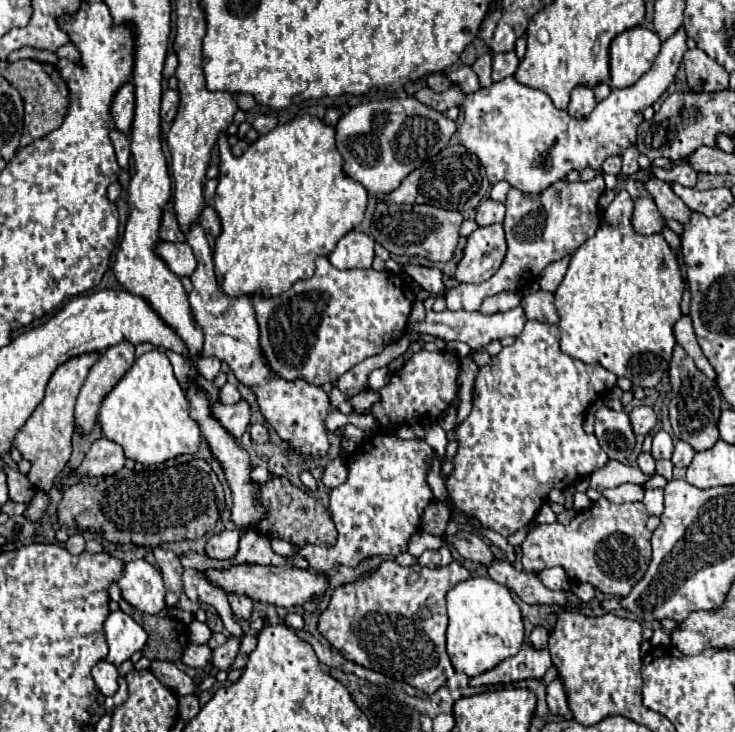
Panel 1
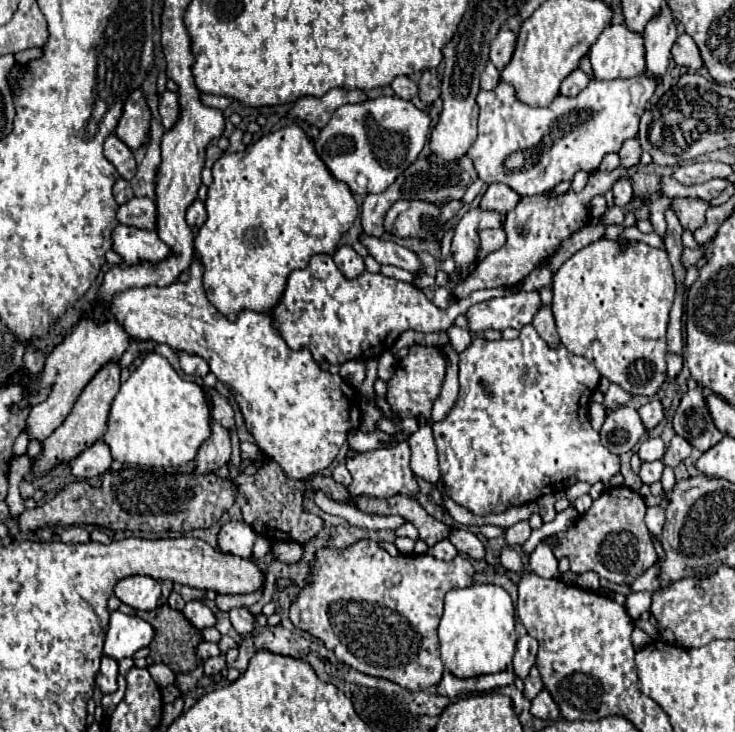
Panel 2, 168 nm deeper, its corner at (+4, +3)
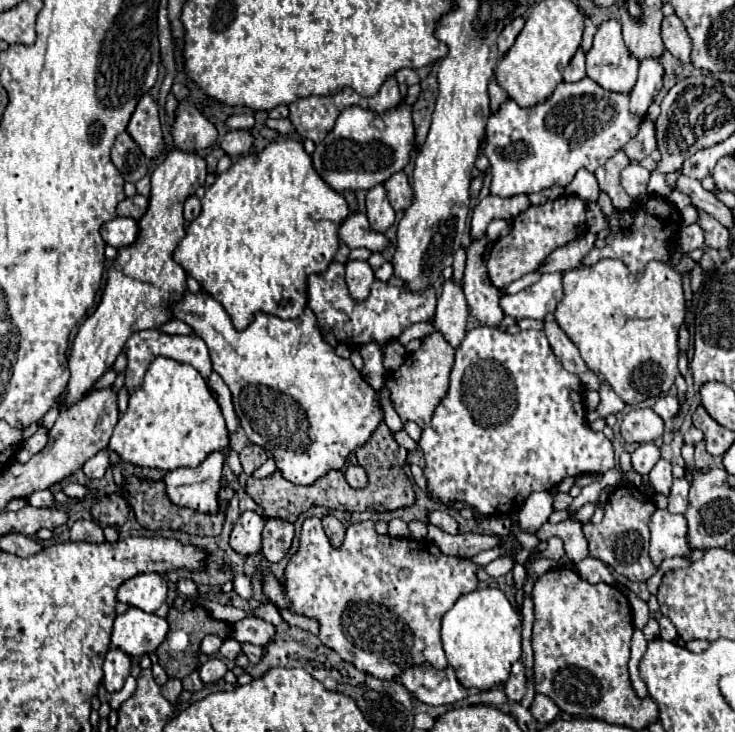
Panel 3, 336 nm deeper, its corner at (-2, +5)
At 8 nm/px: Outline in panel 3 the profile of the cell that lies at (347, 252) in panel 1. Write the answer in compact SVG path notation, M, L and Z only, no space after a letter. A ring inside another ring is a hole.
M348 261L346 263L346 283L356 301L362 301L370 293L374 281L374 271L368 261Z

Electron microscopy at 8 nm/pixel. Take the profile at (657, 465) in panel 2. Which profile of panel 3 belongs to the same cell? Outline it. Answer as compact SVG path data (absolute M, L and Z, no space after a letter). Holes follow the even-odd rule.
M660 459L652 467L652 471L650 471L650 483L656 489L656 493L664 493L664 495L670 493L670 487L672 487L672 465L670 465L670 461Z

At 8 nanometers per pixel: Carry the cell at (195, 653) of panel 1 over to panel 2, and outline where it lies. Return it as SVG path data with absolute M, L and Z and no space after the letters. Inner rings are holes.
M204 641L204 643L198 645L196 653L198 653L200 659L208 659L208 657L216 657L216 655L220 655L220 649L218 649L216 643L208 643L208 641Z

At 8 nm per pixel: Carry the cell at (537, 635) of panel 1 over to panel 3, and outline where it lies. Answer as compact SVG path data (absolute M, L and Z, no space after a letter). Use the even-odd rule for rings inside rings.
M516 661L512 665L512 673L510 673L510 679L506 681L504 685L506 689L506 695L508 699L512 701L520 701L524 697L524 691L526 691L526 669L524 669L524 663L522 661Z

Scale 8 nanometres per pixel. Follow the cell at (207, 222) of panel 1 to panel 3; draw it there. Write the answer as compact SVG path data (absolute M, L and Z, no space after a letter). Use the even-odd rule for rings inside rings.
M190 195L186 199L186 203L184 203L184 219L190 223L190 221L194 221L200 215L200 211L202 211L200 199L196 195Z

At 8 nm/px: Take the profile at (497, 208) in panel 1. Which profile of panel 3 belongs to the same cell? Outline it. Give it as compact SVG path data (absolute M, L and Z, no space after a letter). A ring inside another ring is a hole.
M484 235L474 239L466 247L466 271L464 271L464 295L468 301L470 311L482 325L498 327L504 313L498 305L502 293L490 283L486 273L486 259L488 259L488 245L490 239Z

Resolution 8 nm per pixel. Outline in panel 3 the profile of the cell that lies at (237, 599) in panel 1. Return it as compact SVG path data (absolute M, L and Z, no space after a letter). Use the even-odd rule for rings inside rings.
M246 617L232 625L230 637L238 643L252 643L252 645L266 645L274 637L274 627L258 617Z

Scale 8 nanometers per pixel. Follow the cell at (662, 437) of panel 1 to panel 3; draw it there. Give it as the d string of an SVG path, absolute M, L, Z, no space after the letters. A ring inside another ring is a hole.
M642 443L634 453L632 453L632 467L640 473L646 475L650 473L650 469L656 465L656 461L660 459L660 449L654 443Z

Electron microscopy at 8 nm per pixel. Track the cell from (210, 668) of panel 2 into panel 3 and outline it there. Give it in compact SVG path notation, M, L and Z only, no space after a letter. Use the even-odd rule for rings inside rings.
M210 657L210 659L208 659L206 663L202 663L202 667L200 667L200 679L202 679L204 683L218 681L220 677L226 675L226 671L228 671L228 667L226 667L226 663L224 663L222 659Z

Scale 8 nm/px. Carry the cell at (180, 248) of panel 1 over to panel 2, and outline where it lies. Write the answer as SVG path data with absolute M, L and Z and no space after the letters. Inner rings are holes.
M118 225L114 229L112 251L116 251L126 265L136 265L138 261L162 261L170 255L168 245L158 239L156 231L128 225Z

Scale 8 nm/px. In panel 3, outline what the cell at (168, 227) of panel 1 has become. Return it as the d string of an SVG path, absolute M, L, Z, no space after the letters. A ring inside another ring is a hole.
M134 195L134 197L126 197L120 205L118 205L118 217L130 217L140 221L148 209L148 197L144 195Z

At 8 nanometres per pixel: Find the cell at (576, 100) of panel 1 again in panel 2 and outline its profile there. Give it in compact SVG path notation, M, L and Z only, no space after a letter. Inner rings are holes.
M574 69L560 85L560 93L562 95L568 95L568 97L574 97L578 95L586 85L588 85L588 75L582 71L582 69Z

